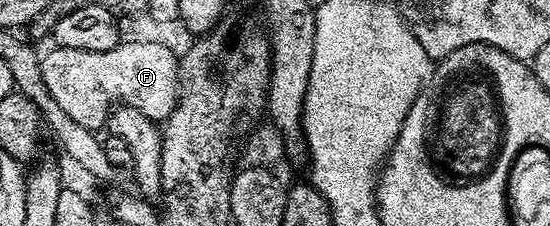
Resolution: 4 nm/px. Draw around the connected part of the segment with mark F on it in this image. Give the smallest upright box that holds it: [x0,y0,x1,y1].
[40,39,180,132]

